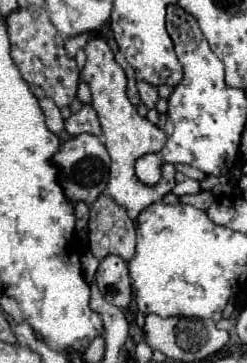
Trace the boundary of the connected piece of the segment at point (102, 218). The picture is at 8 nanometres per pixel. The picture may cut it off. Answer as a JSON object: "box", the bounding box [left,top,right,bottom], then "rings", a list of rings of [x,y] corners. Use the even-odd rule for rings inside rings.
{"box":[89,194,135,260],"rings":[[[101,194],[89,206],[89,248],[95,258],[117,254],[123,260],[131,260],[135,252],[135,222],[127,216],[111,196]]]}

